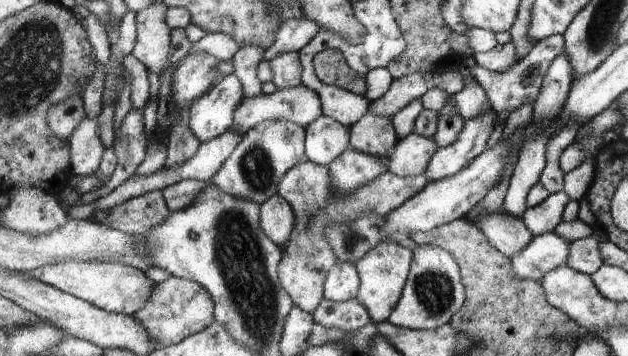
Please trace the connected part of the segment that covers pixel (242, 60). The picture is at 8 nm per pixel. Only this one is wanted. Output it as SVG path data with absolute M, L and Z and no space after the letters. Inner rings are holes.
M252 44L252 46L240 48L231 60L234 64L234 73L245 86L246 98L256 98L256 96L264 94L264 83L258 78L258 68L262 62L266 61L264 52L266 52L266 48Z

